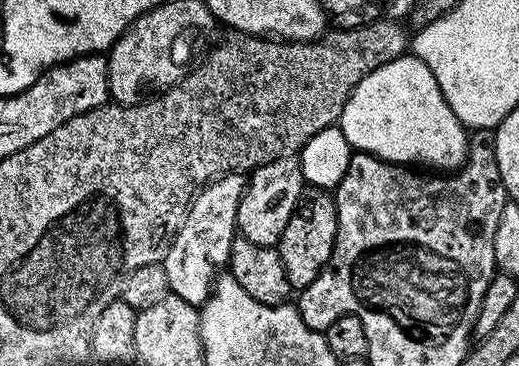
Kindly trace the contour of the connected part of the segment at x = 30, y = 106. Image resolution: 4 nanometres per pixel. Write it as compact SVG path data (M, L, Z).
M95 53L55 64L39 75L29 89L17 96L22 99L22 115L26 115L26 119L34 115L34 123L38 123L38 127L34 127L34 135L30 135L30 142L34 144L64 121L93 108L103 107L109 102L109 60Z

